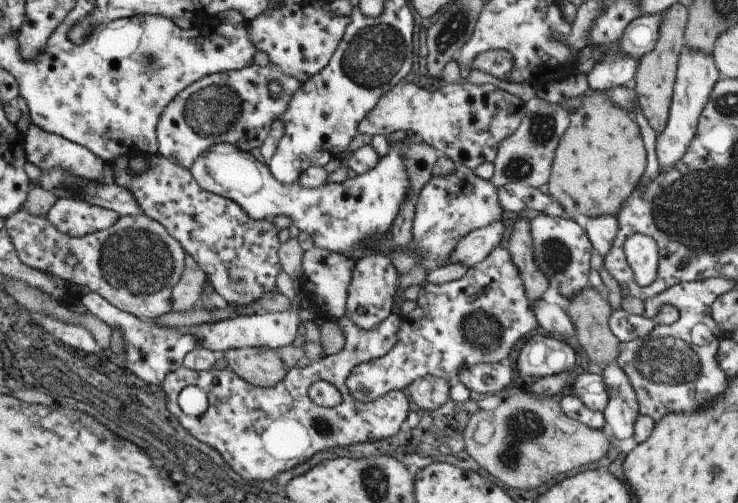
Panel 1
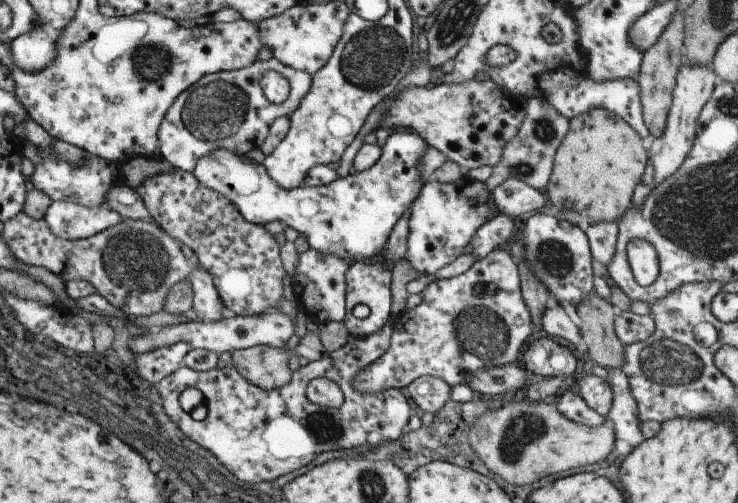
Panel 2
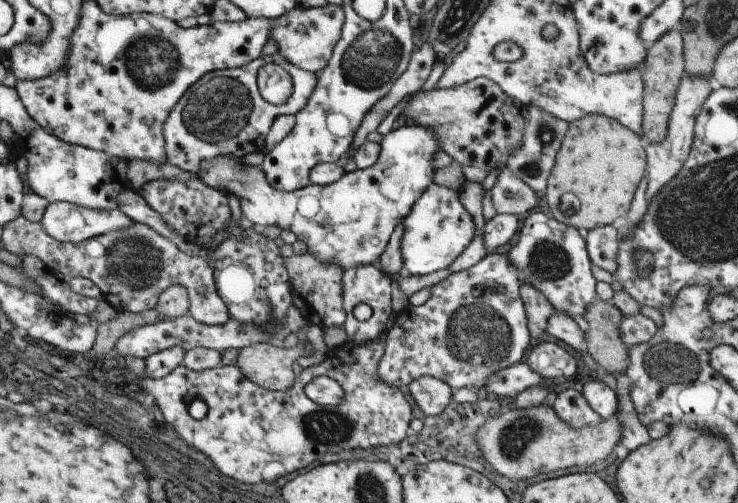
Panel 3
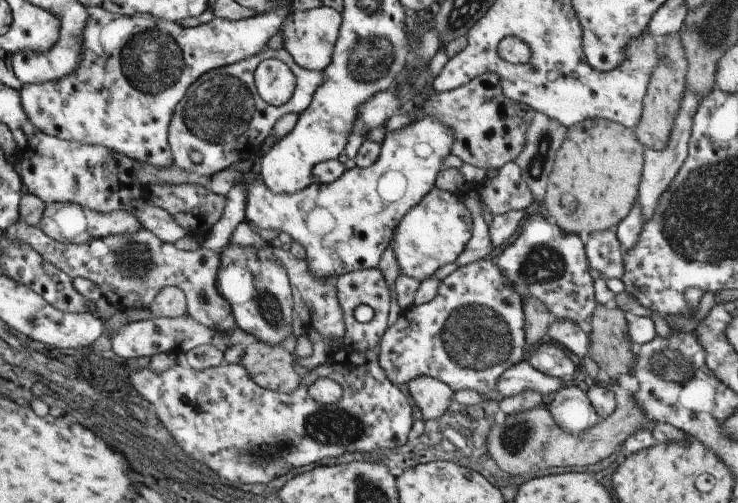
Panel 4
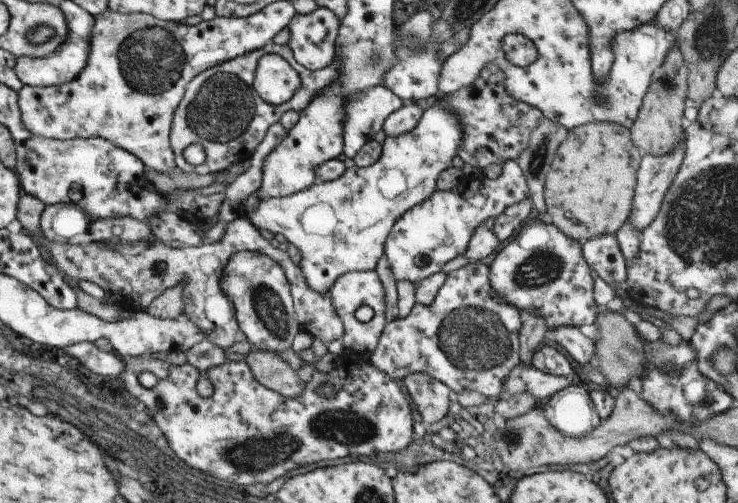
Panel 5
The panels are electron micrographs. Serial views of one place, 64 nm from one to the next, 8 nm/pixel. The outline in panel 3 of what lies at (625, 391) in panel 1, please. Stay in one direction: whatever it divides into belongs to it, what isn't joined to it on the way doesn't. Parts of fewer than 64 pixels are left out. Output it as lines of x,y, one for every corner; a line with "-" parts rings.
619,390
619,404
617,404
617,414
619,414
619,420
621,420
621,426
623,426
623,432
621,432
621,444
633,452
645,444
649,444
653,438
649,436
649,430
645,424
641,424
637,420
637,412
635,412
635,406
631,402
631,396
629,392
623,392

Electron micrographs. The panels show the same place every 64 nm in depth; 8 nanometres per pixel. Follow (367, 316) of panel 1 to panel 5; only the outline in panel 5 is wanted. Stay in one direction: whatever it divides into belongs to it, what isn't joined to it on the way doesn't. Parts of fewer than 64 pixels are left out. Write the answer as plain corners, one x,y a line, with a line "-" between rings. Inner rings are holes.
349,272
349,274
343,274
341,278
337,278
329,290
329,298
331,298
331,304
335,308
335,314
339,316
341,324
343,324
343,336
341,336
341,342
345,346
345,350
351,350
351,354
355,358
363,358
367,360
367,356
375,350
377,342
379,342
379,336
387,324
385,320
385,290
381,286
381,280
377,278
377,272
-
359,306
369,306
373,310
373,318
369,322
357,322
355,320
355,310

